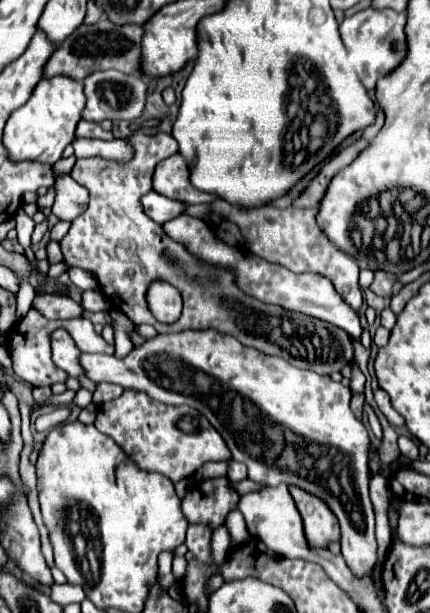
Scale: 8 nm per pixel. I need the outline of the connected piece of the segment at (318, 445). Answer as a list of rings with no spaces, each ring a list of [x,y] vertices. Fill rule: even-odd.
[[[215,329],[159,333],[143,345],[133,347],[125,357],[83,353],[81,365],[85,375],[95,383],[115,383],[123,389],[143,391],[165,405],[189,405],[197,409],[221,433],[233,459],[249,467],[249,479],[265,485],[297,485],[327,503],[341,525],[341,555],[355,575],[365,575],[365,571],[375,565],[375,515],[369,499],[371,439],[363,423],[357,421],[349,409],[349,387],[335,383],[329,375],[297,369],[279,355],[265,355],[255,347],[241,345],[233,335]]]

